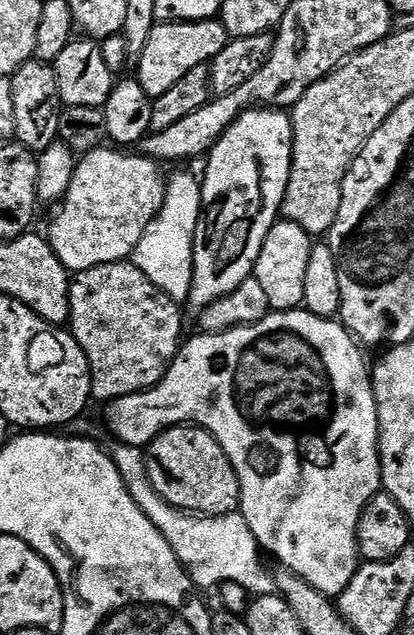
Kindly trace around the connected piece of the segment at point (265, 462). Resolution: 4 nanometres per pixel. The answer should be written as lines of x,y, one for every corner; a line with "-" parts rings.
297,308
295,310
282,310
279,312
270,312
261,322
251,322
245,326
235,326
229,330
223,330
217,334
206,334
203,332
197,333
197,338
192,338
181,345
175,360
173,360
171,366
168,367
168,371
164,374
164,378
156,386
150,387
148,390
140,390
136,394
130,396
122,396
116,398
113,402
107,403
106,409
108,410
104,414
104,418
108,421
108,430
113,435
111,436
117,442
124,442
127,446
138,446
141,448
147,447
149,442
152,442
159,436
162,430
169,430
172,426
183,426
185,424
191,424
198,426
202,430
208,430
216,439
218,444
226,452
226,456
231,460
232,466
236,470
236,475
240,481
240,508
239,513
243,514
246,524
250,528
250,532
256,538
256,544
260,547
261,551
273,554
274,557
280,561
279,565
285,570
289,570
291,574
297,574
302,580
306,580
306,584
310,584
318,592
327,594
329,596
338,596
346,588
346,584
350,584
350,580
356,574
358,569
358,563
361,561
360,552
358,549
358,543
356,540
356,525
360,523
360,517
364,511
364,505
368,503
370,499
376,494
381,493
382,479
380,477
380,421
378,420
378,408
376,407
376,397
372,391
372,379
370,377
369,363
364,363
364,358
360,355
361,347
358,345
355,338
344,329
343,325
339,321
331,318
319,318
314,316
303,308

